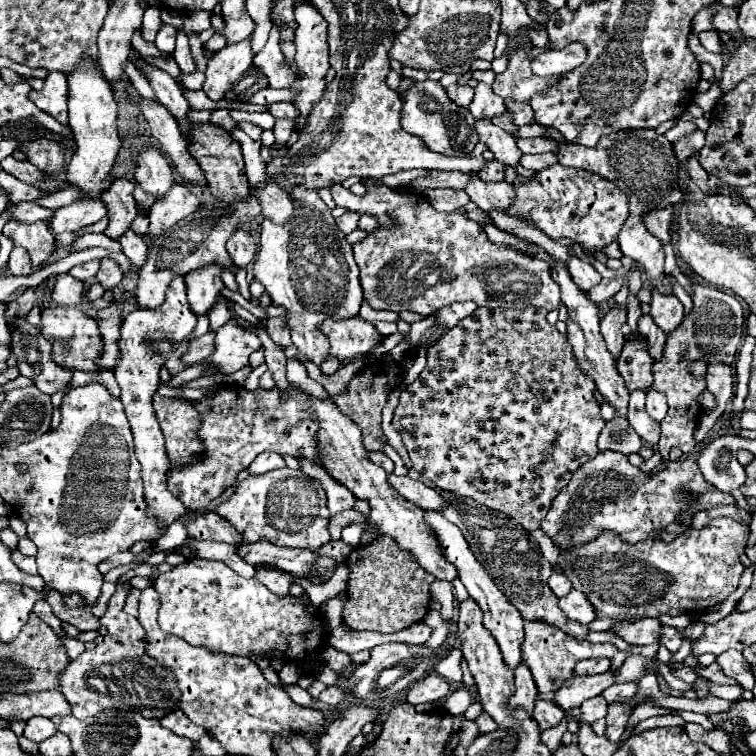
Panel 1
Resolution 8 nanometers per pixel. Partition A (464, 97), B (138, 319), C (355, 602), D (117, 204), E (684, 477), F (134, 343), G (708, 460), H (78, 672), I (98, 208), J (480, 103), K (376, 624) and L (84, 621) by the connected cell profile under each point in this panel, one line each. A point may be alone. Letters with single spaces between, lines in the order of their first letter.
A
B F
C K
D
E
G
H
I
J
L

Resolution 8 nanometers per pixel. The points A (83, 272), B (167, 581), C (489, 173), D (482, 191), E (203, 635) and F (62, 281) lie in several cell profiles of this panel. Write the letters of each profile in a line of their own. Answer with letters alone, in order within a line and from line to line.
A
B E
C
D
F

